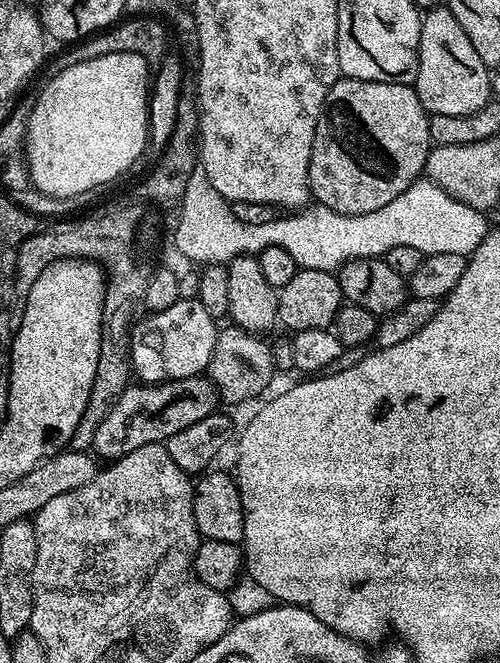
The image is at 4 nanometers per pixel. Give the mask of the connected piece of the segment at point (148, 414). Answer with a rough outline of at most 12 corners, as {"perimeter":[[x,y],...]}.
{"perimeter":[[204,374],[125,388],[92,443],[111,462],[218,408]]}

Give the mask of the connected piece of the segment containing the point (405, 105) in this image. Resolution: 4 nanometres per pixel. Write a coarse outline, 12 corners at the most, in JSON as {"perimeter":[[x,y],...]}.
{"perimeter":[[341,78],[318,118],[313,201],[394,202],[428,167],[415,87]]}

